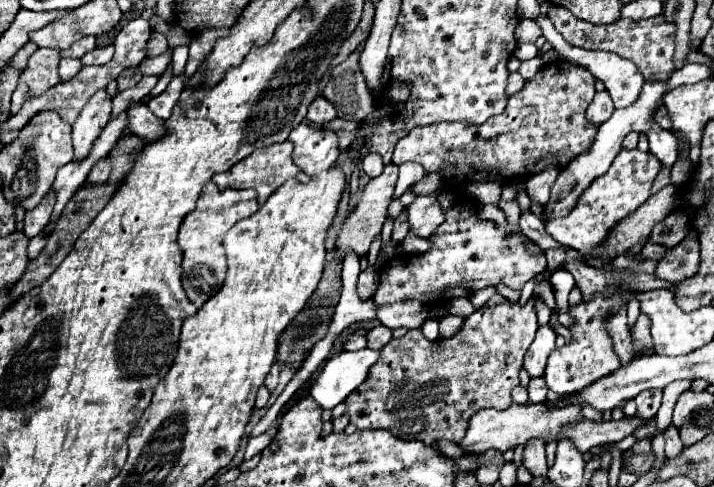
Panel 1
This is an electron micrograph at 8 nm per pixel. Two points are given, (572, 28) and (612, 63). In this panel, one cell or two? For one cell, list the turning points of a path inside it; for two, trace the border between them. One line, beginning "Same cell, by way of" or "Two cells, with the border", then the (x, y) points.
Two cells, with the border (548, 16), (554, 23), (556, 30), (564, 37), (568, 44), (584, 50), (601, 50), (618, 54), (622, 58), (631, 60), (645, 79)

